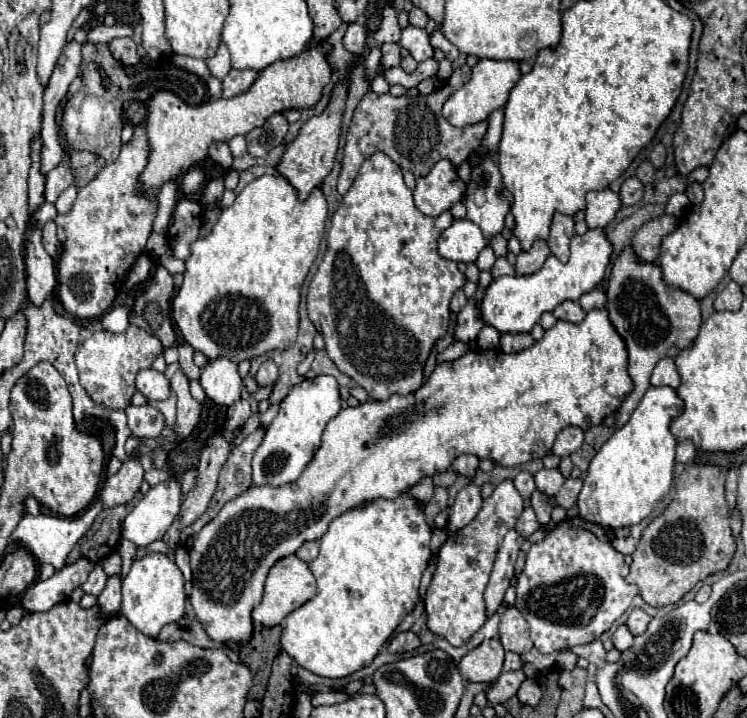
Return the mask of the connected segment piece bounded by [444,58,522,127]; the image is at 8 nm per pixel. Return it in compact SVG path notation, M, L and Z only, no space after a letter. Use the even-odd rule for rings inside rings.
M484 58L480 59L471 70L471 78L468 81L468 85L460 87L444 103L444 117L446 117L446 121L450 121L456 127L466 127L466 125L480 123L480 121L488 119L488 115L492 111L504 107L506 101L508 101L510 89L522 77L518 61L494 61L494 59Z

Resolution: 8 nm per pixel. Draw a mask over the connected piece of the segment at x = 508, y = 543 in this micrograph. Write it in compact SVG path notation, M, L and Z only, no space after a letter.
M510 529L504 537L504 543L498 551L498 557L496 557L496 563L494 563L494 569L492 569L492 575L490 575L490 583L488 583L486 593L484 593L488 617L492 613L496 613L498 607L502 605L502 601L504 601L504 593L506 593L510 579L514 575L514 563L516 563L518 549L520 549L522 541L524 539L514 529Z

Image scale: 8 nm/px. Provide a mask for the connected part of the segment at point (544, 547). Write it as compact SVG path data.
M580 517L558 523L540 543L530 547L516 585L514 607L528 621L534 647L540 653L554 653L592 643L606 633L638 593L636 585L626 583L626 575L624 555L610 545L600 525Z

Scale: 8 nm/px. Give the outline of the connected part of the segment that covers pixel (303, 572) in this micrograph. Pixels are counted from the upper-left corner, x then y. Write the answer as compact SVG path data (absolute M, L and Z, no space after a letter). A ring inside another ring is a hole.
M286 555L286 557L278 559L274 563L274 567L270 569L266 585L264 585L264 597L262 597L260 605L252 611L252 619L266 627L280 625L280 621L288 613L292 613L294 609L298 609L300 605L310 601L314 595L316 595L316 579L312 577L312 571L308 569L308 565L302 559L298 559L296 555Z

